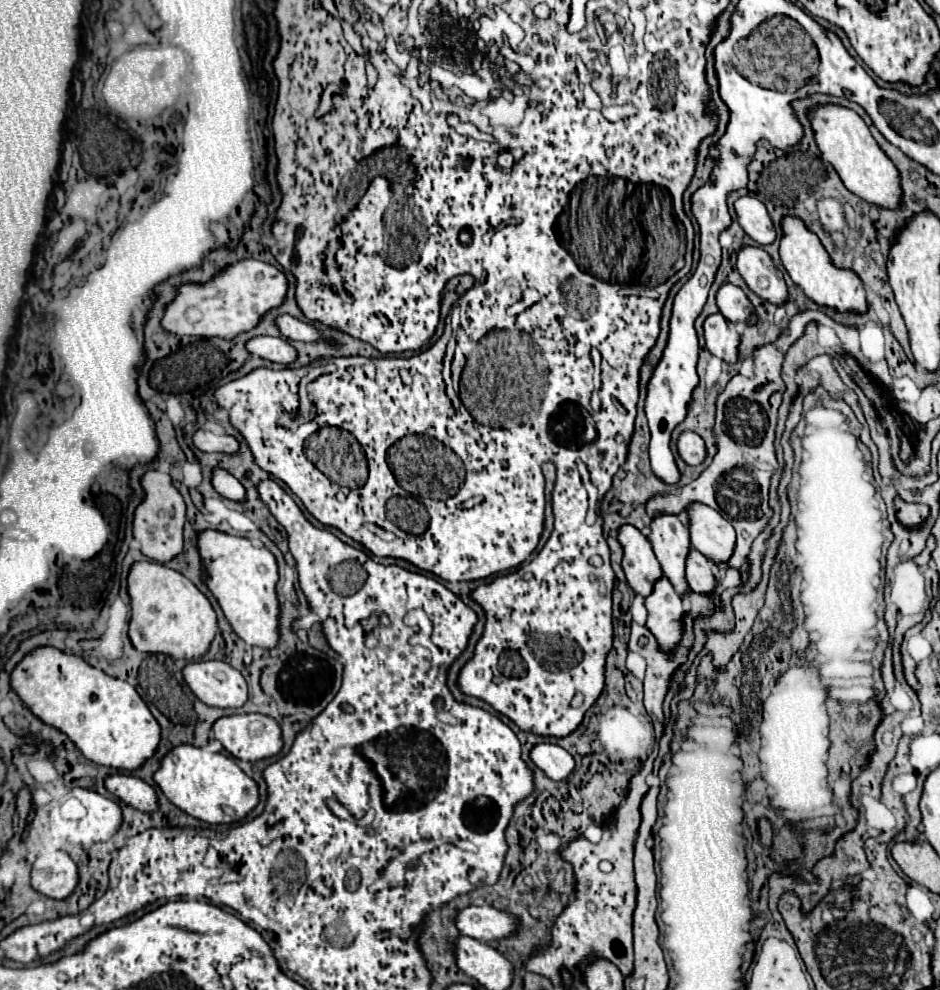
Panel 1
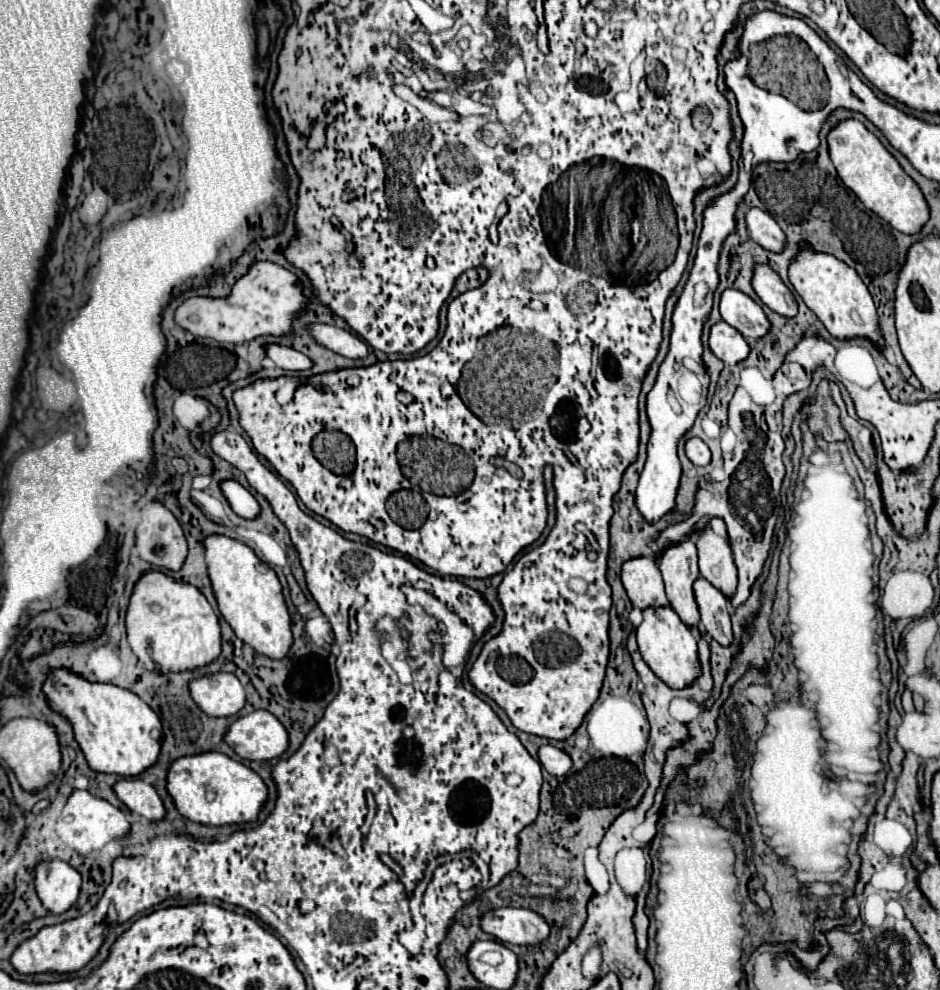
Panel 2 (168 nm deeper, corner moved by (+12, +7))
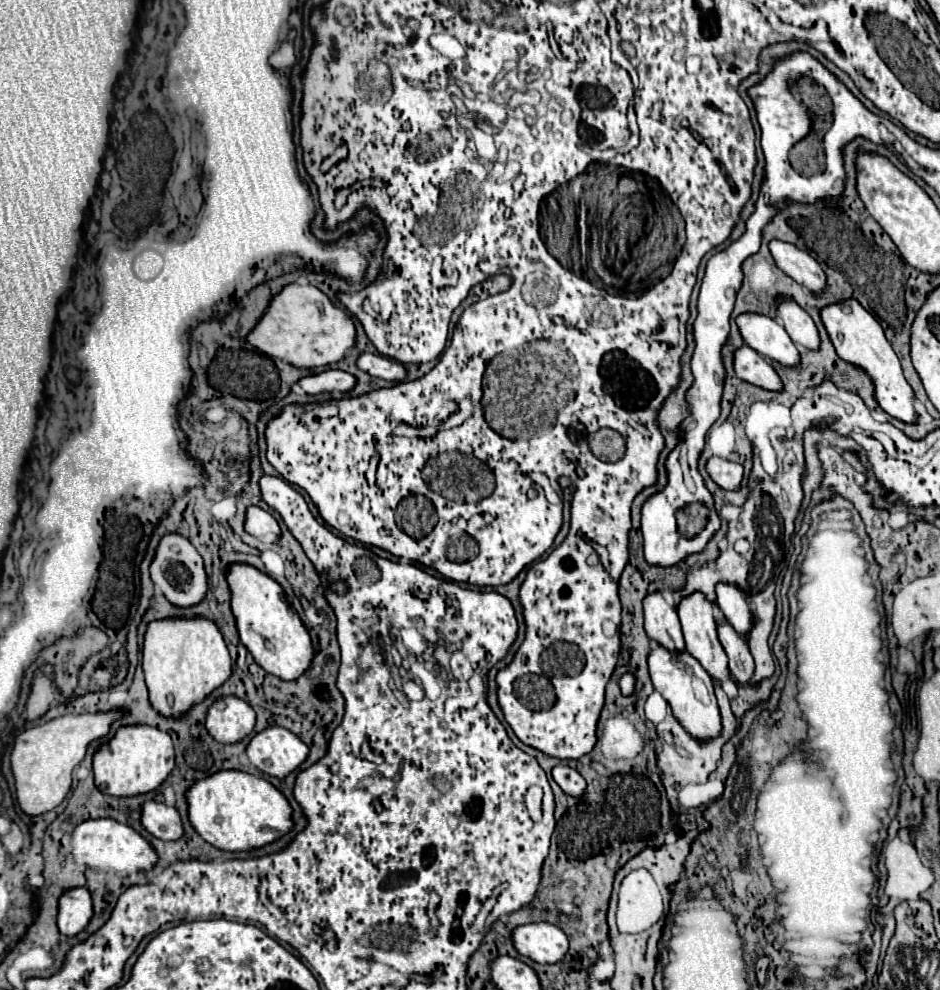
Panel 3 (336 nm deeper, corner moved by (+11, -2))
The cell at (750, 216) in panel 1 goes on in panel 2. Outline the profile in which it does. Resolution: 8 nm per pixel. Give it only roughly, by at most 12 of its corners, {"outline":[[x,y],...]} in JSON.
{"outline":[[758,208],[746,214],[748,232],[764,250],[782,252],[786,234]]}

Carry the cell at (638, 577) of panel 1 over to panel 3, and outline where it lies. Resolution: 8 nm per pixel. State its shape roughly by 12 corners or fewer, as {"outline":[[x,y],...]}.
{"outline":[[659,591],[643,597],[647,635],[669,651],[683,651],[675,607]]}

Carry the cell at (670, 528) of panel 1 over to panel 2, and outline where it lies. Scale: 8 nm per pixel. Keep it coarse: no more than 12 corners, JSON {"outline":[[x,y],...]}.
{"outline":[[692,540],[658,560],[670,606],[690,630],[700,628],[694,602],[698,550]]}

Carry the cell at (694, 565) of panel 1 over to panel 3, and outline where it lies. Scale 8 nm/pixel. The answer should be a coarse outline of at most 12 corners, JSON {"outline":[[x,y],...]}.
{"outline":[[725,617],[717,619],[717,637],[729,657],[737,683],[753,677],[747,641]]}

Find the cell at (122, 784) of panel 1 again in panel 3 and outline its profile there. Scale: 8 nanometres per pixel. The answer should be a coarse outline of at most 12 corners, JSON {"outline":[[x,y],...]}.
{"outline":[[141,805],[141,825],[157,839],[175,841],[183,825],[175,807]]}

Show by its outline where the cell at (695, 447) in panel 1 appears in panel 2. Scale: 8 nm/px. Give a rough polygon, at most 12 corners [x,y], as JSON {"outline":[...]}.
{"outline":[[700,438],[686,442],[686,454],[696,466],[710,464],[710,448]]}

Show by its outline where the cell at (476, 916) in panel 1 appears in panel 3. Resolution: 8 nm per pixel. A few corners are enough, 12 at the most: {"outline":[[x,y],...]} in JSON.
{"outline":[[551,923],[519,925],[513,947],[535,963],[567,953],[565,933]]}

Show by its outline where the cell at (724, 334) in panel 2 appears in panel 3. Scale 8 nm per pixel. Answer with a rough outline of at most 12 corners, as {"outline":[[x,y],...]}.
{"outline":[[743,345],[733,353],[735,375],[769,391],[781,379],[759,353]]}

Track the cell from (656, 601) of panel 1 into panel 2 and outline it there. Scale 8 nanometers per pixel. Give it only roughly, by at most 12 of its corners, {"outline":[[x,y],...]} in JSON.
{"outline":[[646,608],[636,640],[670,688],[700,676],[698,642],[672,608]]}

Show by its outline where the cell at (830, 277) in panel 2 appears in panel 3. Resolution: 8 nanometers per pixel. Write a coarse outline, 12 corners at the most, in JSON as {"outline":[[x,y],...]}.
{"outline":[[857,301],[821,321],[837,355],[869,373],[891,417],[915,423],[913,389],[879,321]]}

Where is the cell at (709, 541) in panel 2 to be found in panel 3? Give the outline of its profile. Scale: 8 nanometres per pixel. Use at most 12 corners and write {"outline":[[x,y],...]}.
{"outline":[[715,585],[717,607],[737,633],[751,627],[751,609],[735,585]]}

